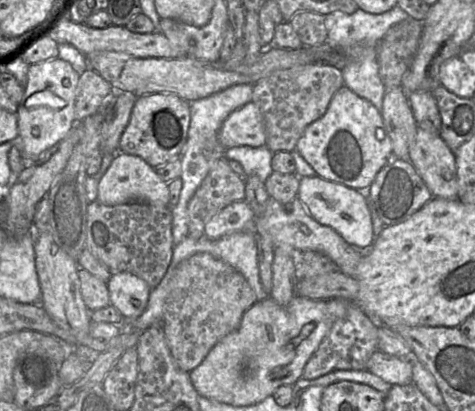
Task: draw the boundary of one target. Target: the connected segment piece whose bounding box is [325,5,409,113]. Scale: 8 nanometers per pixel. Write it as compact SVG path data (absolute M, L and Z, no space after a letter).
M398 5L379 14L368 13L358 8L351 14L332 12L325 15L327 42L350 58L348 64L341 70L344 86L371 102L380 113L386 88L378 72L377 56L379 42L390 27L407 18L409 18L408 14Z

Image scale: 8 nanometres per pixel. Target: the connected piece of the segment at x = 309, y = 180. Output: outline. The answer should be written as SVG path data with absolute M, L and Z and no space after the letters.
M319 176L299 178L297 197L319 224L334 229L348 244L360 251L368 250L374 242L371 211L365 191L325 180Z

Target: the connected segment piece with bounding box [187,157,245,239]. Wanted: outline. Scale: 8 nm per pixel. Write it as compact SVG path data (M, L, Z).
M222 157L214 164L188 203L188 236L193 239L205 236L206 223L220 210L245 198L245 179L233 172L228 161L227 158Z

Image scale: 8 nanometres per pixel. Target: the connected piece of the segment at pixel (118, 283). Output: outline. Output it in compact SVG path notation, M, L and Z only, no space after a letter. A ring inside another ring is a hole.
M119 272L112 274L106 285L110 304L124 320L135 320L144 312L151 288L143 279L129 272Z

